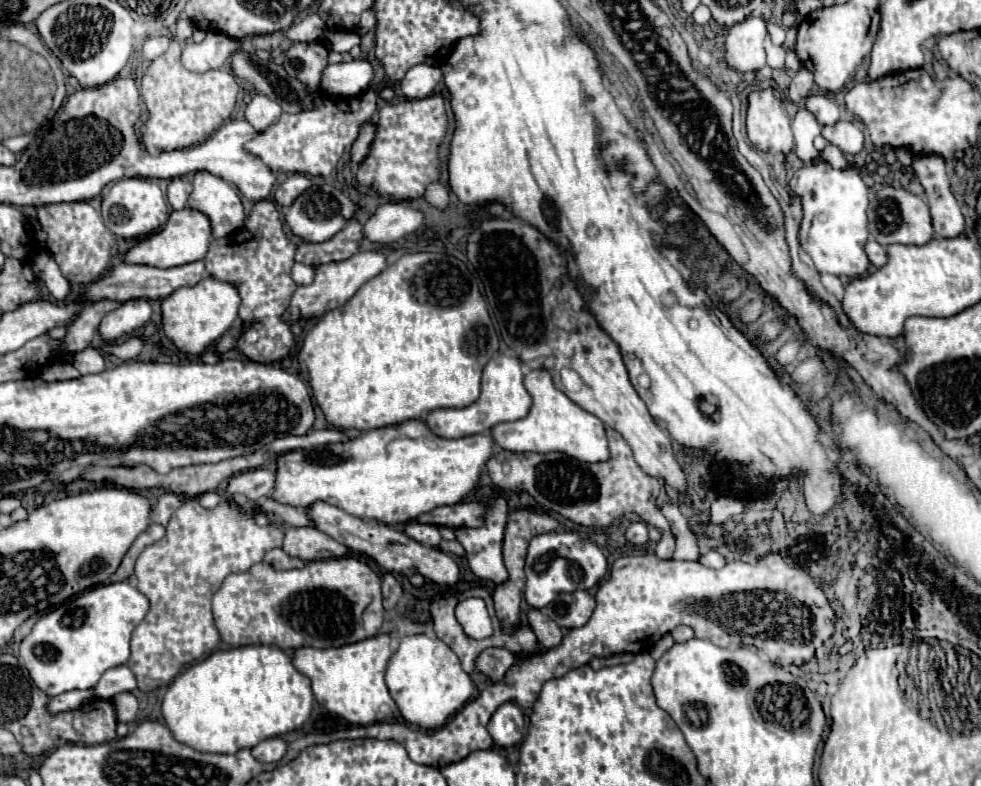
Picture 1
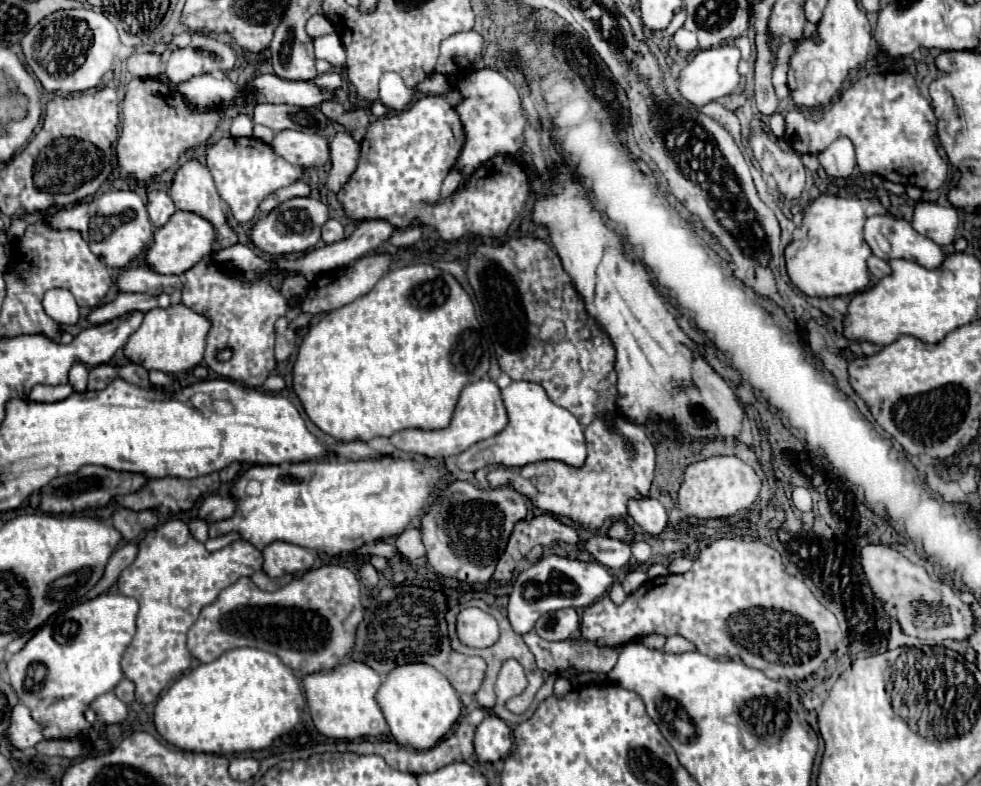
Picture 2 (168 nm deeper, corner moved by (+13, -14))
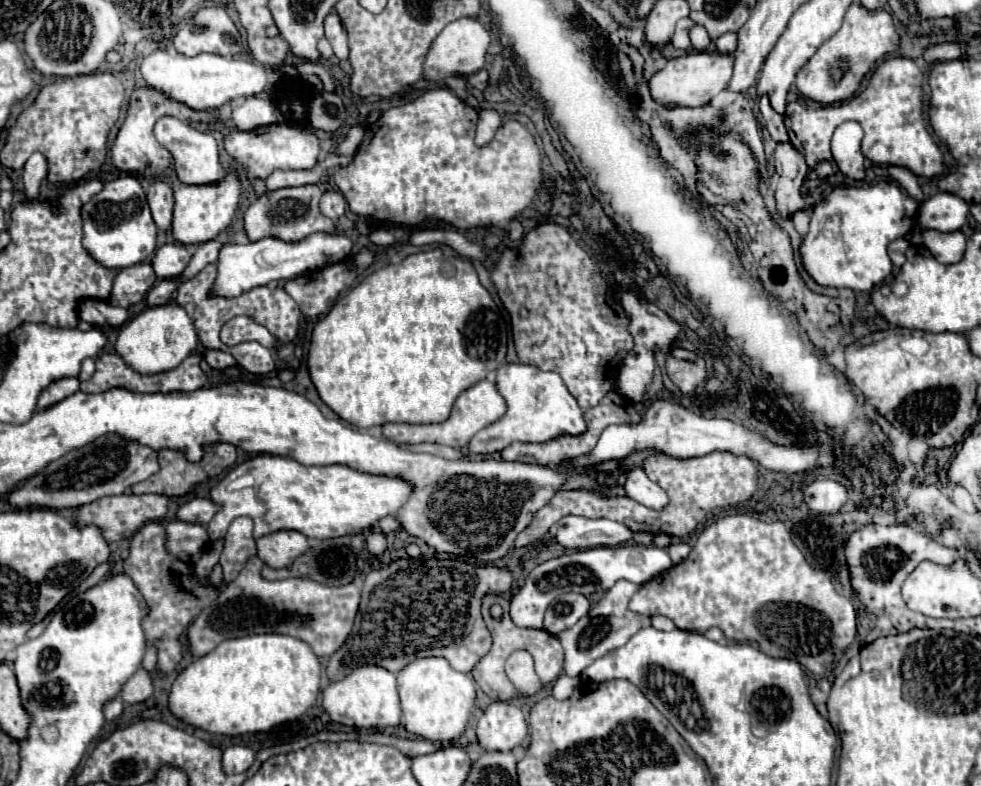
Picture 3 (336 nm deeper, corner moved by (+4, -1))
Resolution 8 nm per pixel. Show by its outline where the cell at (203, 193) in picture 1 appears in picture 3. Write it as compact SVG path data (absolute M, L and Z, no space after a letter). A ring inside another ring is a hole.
M163 117L155 125L155 137L175 157L175 171L177 171L177 177L181 183L185 183L185 185L215 185L223 179L217 143L211 133L197 131L193 125L183 123L175 117Z

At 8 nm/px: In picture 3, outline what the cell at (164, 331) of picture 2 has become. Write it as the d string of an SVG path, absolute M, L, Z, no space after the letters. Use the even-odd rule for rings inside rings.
M167 303L159 307L149 307L139 313L125 329L121 329L115 351L125 359L125 363L139 373L161 373L175 369L185 357L193 355L199 345L199 335L193 319L177 303Z

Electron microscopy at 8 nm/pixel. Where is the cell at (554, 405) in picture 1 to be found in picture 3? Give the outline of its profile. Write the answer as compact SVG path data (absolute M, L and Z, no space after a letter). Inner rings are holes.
M507 363L497 371L497 389L507 401L507 413L493 425L481 429L469 443L471 453L495 453L507 445L519 443L545 443L561 435L581 435L587 429L583 409L577 399L569 393L561 377L553 371L541 371L535 365Z

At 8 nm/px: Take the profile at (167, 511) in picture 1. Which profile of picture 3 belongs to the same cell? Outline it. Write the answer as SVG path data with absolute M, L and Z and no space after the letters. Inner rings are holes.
M115 495L115 497L101 497L93 503L87 503L79 507L77 511L77 523L79 525L89 525L95 523L103 537L113 543L121 539L131 539L139 527L143 527L149 521L161 521L167 513L167 503L169 499L165 495Z

